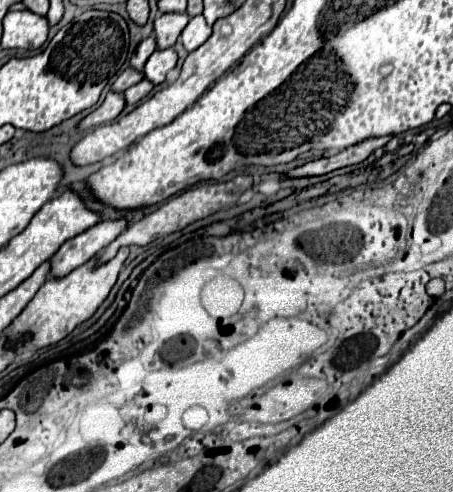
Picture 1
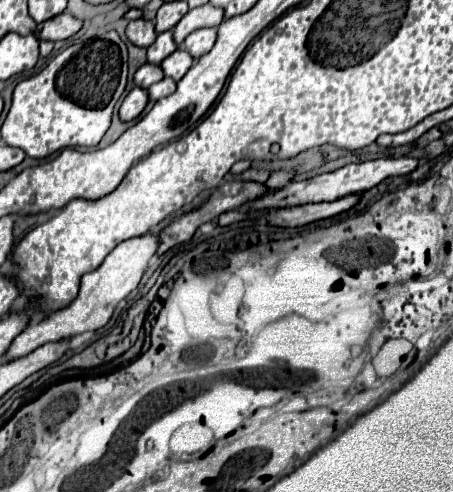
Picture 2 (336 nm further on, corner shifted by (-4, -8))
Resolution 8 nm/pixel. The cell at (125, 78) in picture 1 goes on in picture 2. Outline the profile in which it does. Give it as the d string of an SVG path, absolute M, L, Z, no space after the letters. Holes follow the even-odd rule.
M144 64L134 74L134 84L140 88L148 88L154 82L160 82L164 78L164 72L158 64Z

